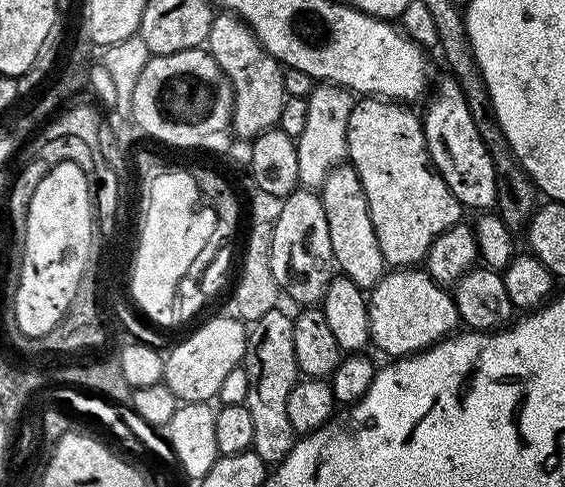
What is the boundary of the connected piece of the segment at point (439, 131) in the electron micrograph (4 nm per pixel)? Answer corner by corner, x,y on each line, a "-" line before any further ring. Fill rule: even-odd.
444,76
436,86
434,83
426,102
427,111
422,111
421,117
423,119
423,131
425,132
425,144
431,157
431,163
435,165
435,170
445,180
445,184
449,184
449,192
453,192
453,196
457,196
459,203
468,211
490,211
495,205
493,160
485,148
485,140
481,140
481,136
477,136
477,124
473,124
469,104
465,104
465,96
461,92
457,80
450,76

